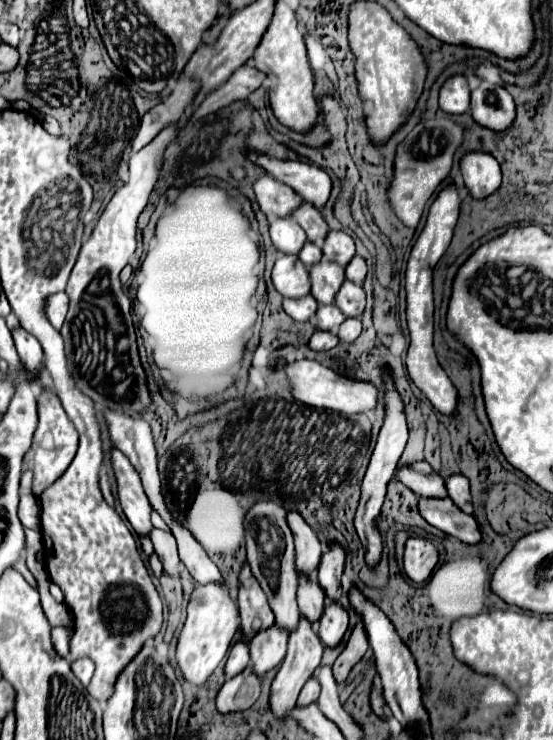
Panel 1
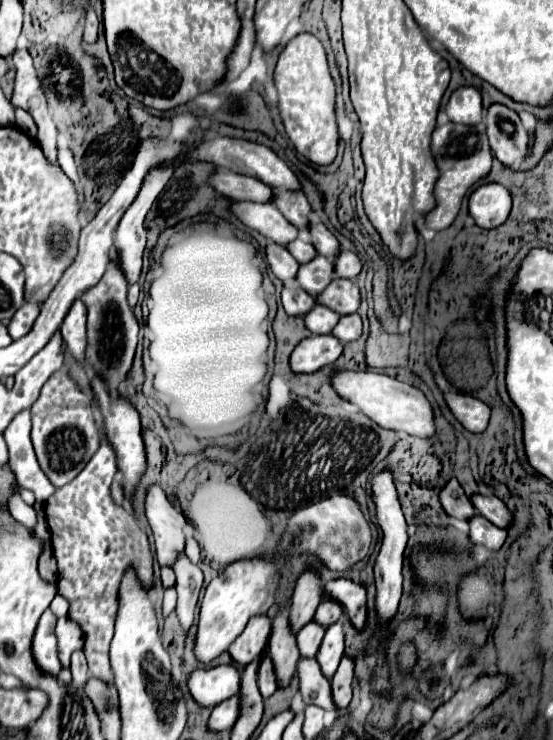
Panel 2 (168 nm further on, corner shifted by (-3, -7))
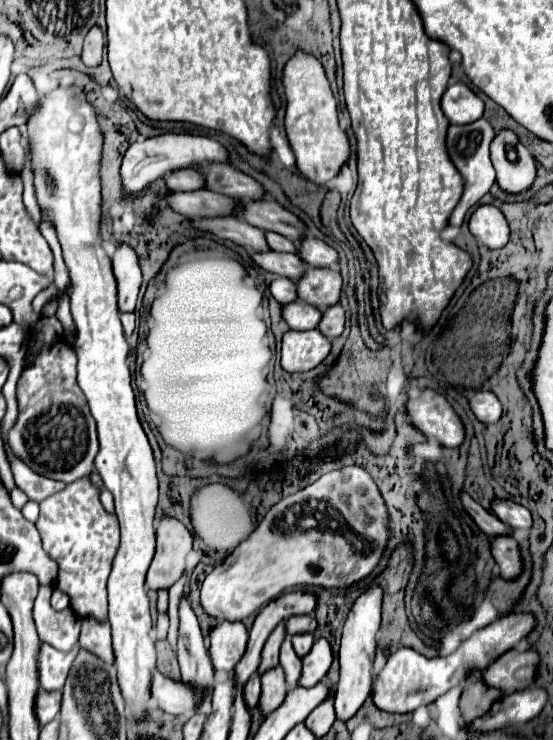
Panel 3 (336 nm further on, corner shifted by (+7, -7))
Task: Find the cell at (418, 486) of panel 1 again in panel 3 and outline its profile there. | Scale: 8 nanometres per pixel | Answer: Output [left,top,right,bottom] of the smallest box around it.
[462,494,512,538]

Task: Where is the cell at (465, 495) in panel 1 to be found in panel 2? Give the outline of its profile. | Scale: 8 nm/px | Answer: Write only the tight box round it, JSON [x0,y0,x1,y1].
[470,494,510,528]

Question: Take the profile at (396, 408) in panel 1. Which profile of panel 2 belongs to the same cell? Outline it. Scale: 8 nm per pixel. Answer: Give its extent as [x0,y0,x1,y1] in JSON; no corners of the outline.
[372,468,408,620]

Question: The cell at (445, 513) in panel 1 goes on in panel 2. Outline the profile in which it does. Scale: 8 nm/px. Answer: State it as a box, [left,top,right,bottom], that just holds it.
[468,514,506,550]

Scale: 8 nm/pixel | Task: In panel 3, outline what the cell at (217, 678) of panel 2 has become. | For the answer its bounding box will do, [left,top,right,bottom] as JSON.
[150,670,202,714]

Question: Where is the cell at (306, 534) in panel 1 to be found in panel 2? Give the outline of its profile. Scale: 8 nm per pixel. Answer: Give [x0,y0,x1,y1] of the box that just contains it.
[290,568,322,630]

